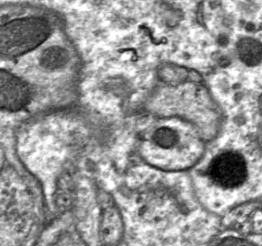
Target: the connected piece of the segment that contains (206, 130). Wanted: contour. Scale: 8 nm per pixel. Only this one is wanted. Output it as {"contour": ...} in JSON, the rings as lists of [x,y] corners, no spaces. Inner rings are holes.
{"contour":[[[189,80],[180,84],[160,82],[144,104],[143,111],[148,111],[157,117],[181,117],[196,128],[204,142],[214,139],[221,126],[222,114],[213,100],[208,88],[203,83],[194,83]]]}

